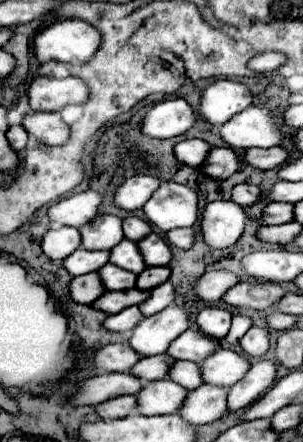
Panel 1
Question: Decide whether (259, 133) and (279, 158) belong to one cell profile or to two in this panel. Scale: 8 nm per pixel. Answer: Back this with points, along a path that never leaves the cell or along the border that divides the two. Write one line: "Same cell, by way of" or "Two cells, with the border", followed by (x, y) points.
Two cells, with the border (246, 150), (248, 148), (253, 147), (271, 148), (274, 146), (281, 145)

